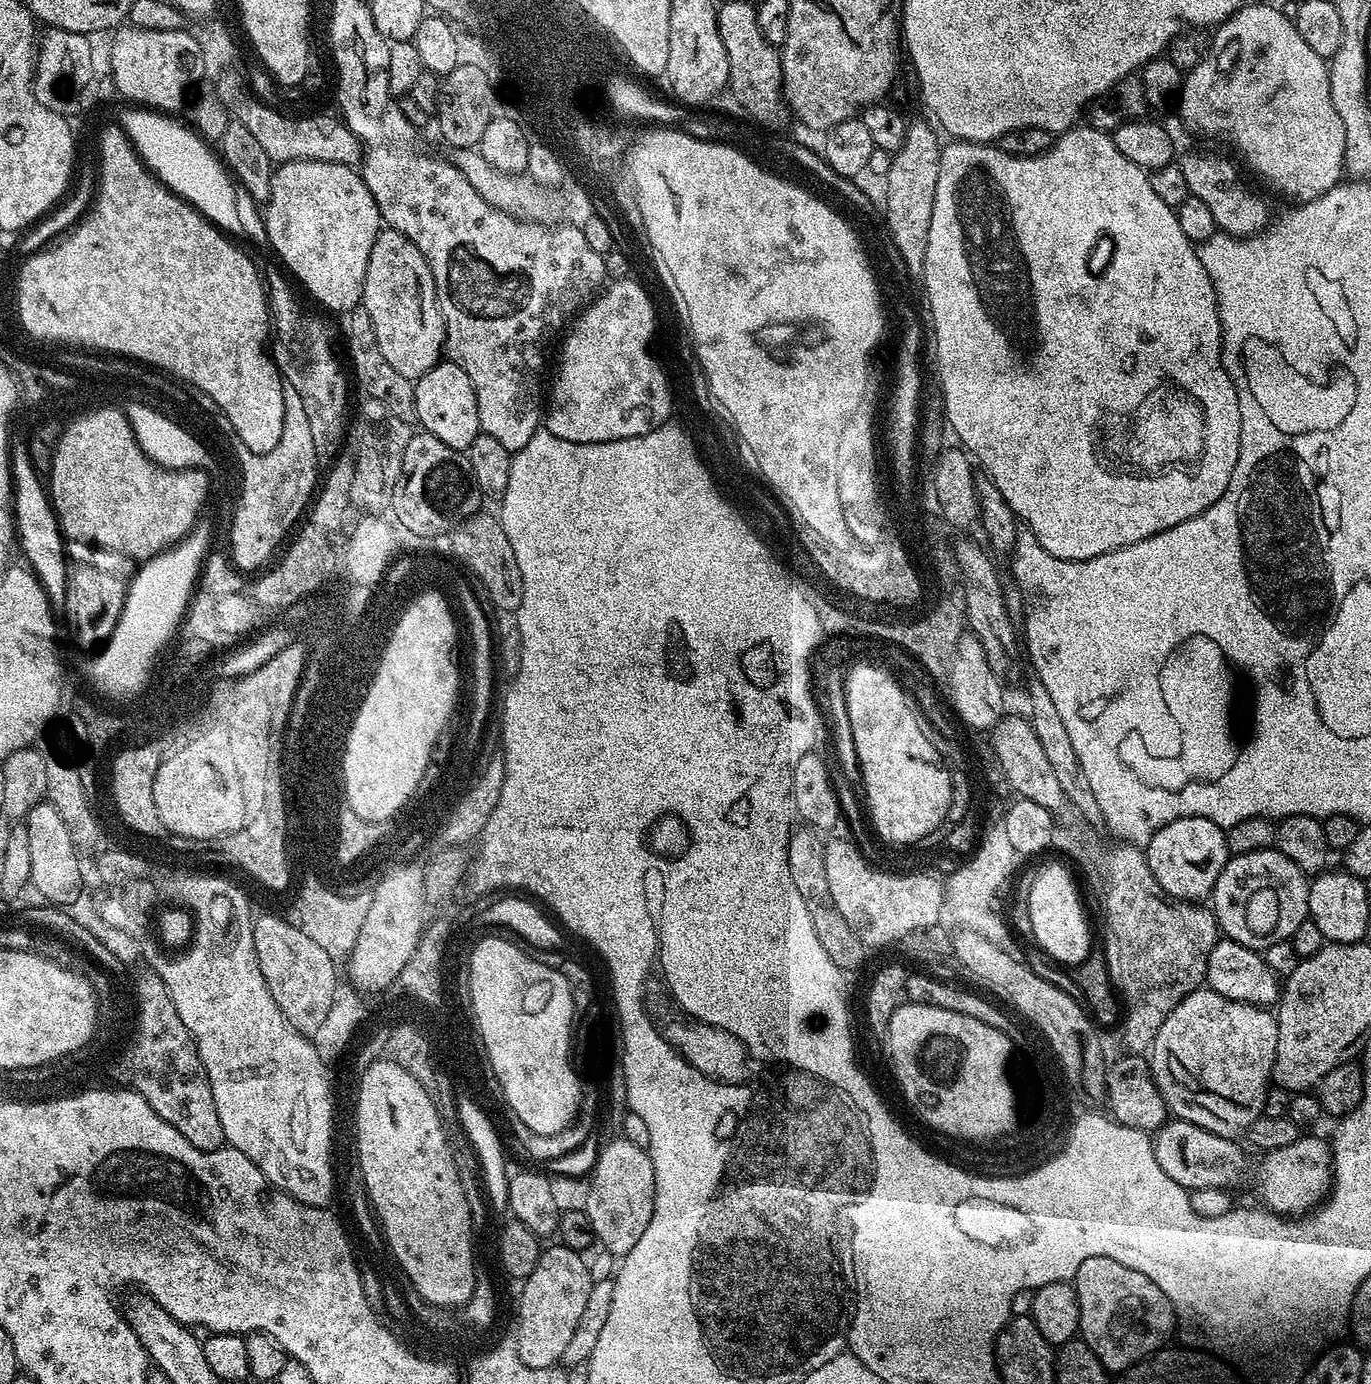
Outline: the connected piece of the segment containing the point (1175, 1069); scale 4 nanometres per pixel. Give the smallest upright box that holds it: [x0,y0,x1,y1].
[1150,986,1277,1138]

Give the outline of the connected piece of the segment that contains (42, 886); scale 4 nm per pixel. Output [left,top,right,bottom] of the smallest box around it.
[26,802,82,906]

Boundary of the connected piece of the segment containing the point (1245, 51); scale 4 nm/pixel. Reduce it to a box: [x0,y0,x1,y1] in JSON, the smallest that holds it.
[1179,3,1346,201]

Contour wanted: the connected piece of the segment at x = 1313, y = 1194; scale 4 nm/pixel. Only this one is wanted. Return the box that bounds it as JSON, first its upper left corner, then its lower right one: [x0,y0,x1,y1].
[1256,1134,1332,1218]

